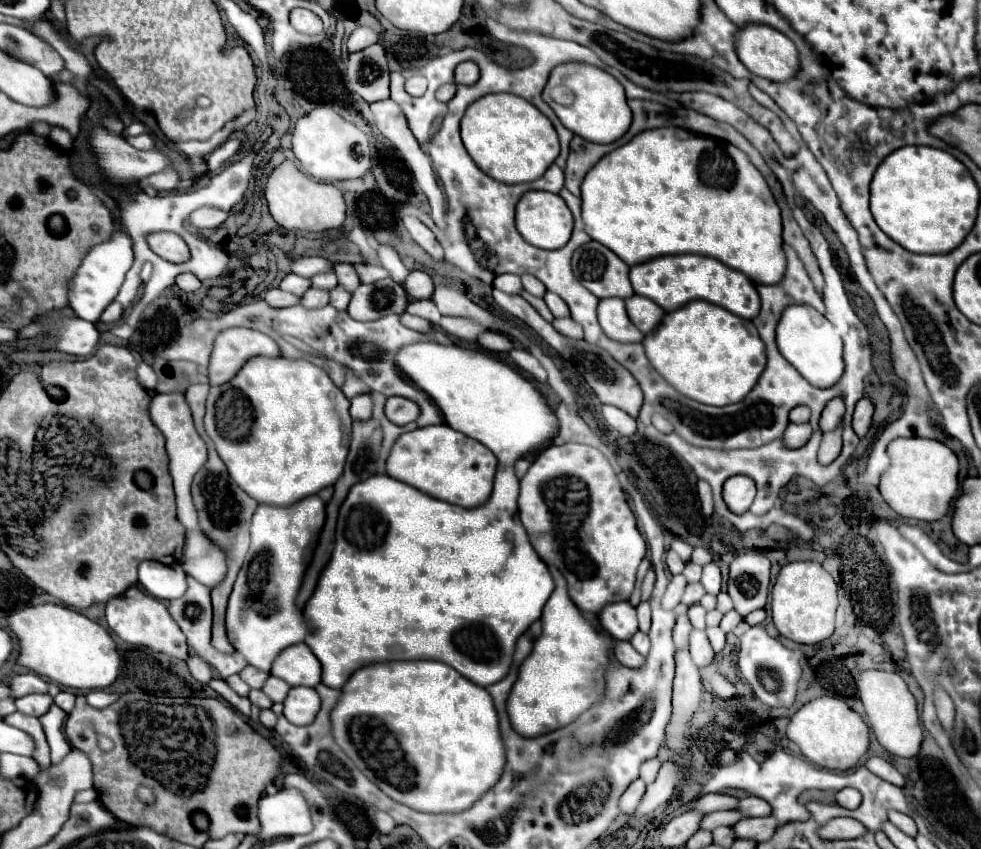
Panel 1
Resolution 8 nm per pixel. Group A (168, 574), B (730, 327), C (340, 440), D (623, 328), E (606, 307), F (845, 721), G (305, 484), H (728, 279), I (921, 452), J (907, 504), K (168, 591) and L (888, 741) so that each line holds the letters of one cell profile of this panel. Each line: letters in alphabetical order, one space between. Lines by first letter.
A K
B
C G
D E
F
H
I J
L

